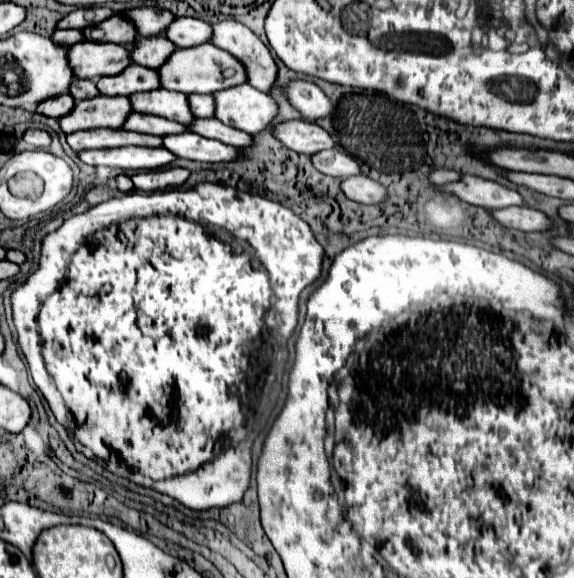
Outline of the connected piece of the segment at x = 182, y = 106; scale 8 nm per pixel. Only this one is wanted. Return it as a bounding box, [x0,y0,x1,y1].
[128,89,194,123]

